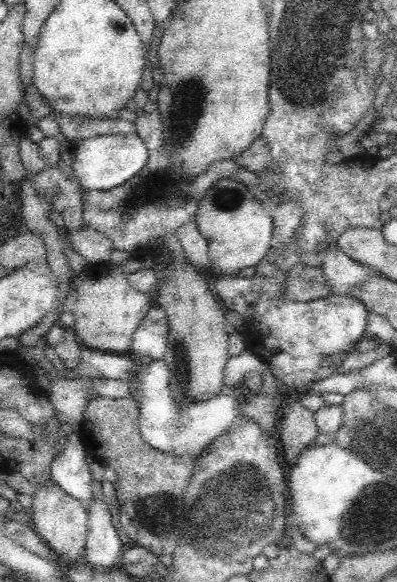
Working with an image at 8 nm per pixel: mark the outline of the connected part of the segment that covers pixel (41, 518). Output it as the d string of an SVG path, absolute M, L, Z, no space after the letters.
M51 479L35 491L32 504L32 526L34 531L55 551L55 555L65 563L75 563L83 559L87 534L87 504L64 494Z

